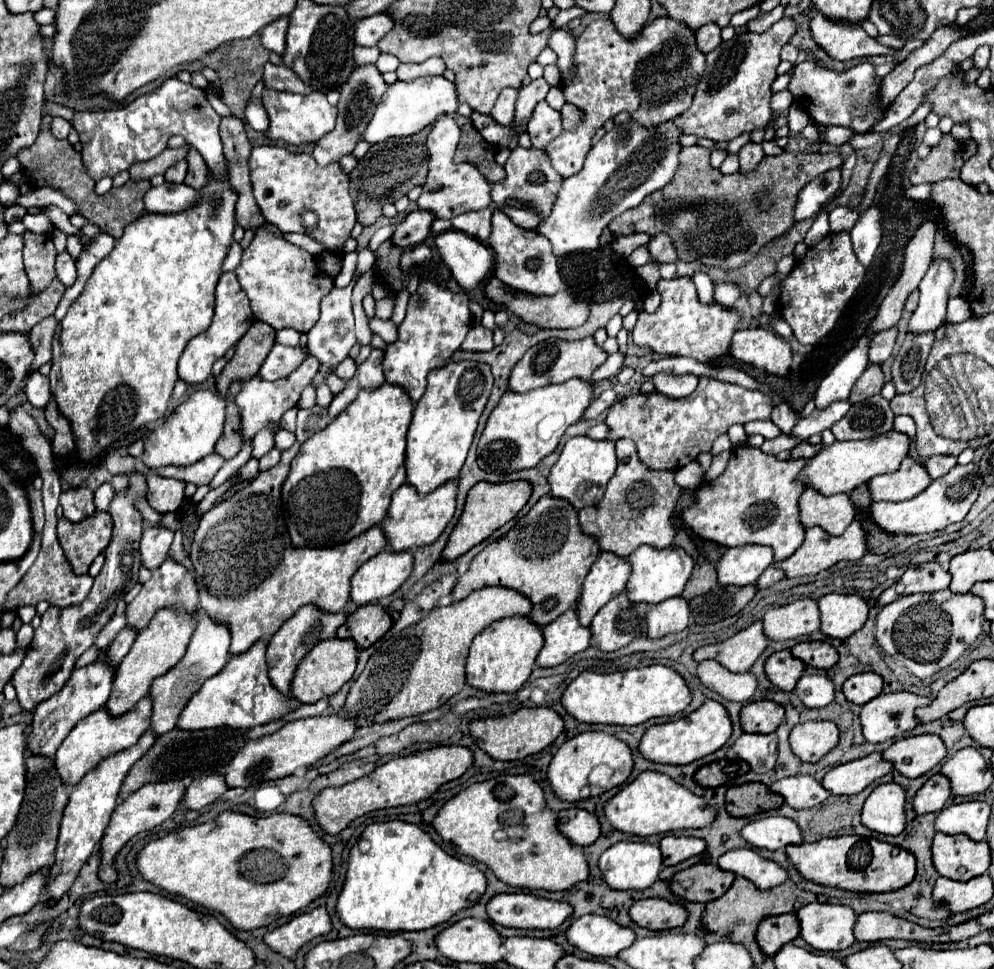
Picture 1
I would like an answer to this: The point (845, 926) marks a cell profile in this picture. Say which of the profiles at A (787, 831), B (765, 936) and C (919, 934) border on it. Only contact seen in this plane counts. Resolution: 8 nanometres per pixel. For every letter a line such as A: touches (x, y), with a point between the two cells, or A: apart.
A: apart
B: touches (797, 922)
C: touches (852, 928)

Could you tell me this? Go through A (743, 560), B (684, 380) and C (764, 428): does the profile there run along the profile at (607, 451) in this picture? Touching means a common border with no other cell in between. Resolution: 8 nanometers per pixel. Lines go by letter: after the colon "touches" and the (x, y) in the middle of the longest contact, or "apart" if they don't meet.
A: apart
B: apart
C: apart

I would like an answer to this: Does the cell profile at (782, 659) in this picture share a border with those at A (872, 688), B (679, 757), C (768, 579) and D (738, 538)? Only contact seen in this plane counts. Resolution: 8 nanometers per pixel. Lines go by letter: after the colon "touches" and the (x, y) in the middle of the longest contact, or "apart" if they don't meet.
A: apart
B: apart
C: apart
D: apart

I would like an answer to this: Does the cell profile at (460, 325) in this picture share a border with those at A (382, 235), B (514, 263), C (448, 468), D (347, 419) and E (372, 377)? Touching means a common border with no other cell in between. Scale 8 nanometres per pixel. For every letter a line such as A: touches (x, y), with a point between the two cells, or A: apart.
A: apart
B: apart
C: touches (427, 376)
D: touches (403, 389)
E: touches (382, 366)

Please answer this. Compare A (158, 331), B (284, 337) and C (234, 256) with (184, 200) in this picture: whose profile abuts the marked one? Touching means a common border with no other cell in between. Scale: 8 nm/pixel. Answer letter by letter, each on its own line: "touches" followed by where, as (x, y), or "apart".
A: touches (176, 211)
B: apart
C: apart

